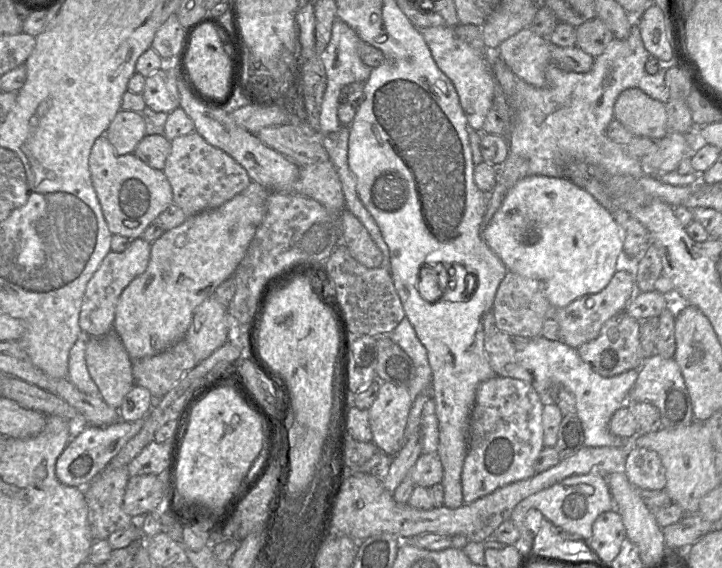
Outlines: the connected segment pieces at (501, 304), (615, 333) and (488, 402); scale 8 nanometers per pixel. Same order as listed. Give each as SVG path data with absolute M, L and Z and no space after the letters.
M508 271L497 289L492 312L498 330L511 335L533 338L541 336L544 318L550 306L537 280Z
M625 311L608 319L602 326L599 335L577 348L580 358L594 372L603 377L613 377L631 369L637 369L643 361L640 349L640 322Z
M495 376L480 383L470 418L469 448L461 473L465 504L536 474L534 464L544 448L543 407L541 396L522 380Z

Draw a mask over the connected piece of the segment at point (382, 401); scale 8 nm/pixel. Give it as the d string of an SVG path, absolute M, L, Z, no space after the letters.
M381 382L378 395L368 409L372 442L379 451L388 456L400 451L413 401L408 388Z

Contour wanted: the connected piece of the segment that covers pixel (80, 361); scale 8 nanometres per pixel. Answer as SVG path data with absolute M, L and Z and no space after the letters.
M81 334L69 352L68 376L70 382L81 392L91 396L100 396L100 392L88 372L85 349L88 336Z

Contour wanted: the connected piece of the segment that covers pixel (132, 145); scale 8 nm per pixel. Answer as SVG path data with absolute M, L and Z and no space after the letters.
M120 109L108 126L105 136L118 155L131 154L146 135L140 113Z

